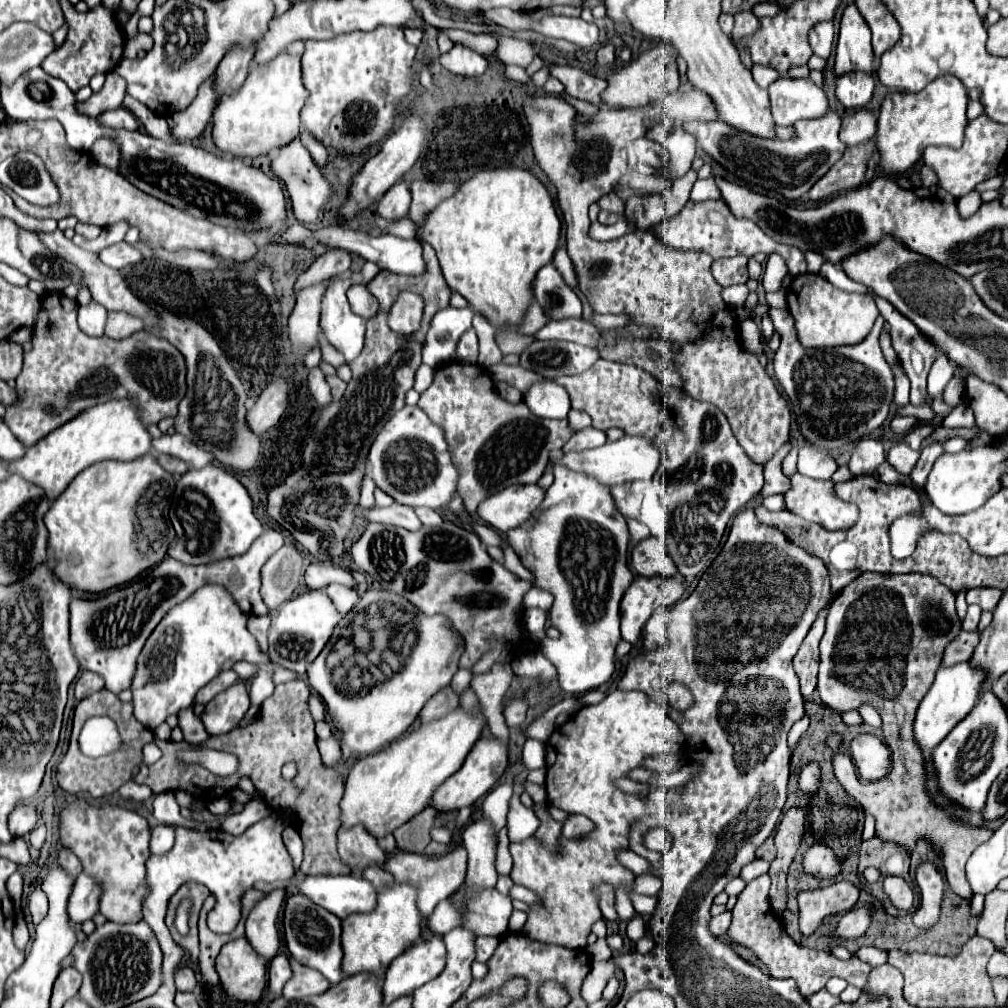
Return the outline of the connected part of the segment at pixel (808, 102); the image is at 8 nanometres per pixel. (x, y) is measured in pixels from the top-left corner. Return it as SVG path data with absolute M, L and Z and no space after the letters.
M778 78L768 92L776 126L792 126L802 118L820 118L828 112L824 90L810 78Z

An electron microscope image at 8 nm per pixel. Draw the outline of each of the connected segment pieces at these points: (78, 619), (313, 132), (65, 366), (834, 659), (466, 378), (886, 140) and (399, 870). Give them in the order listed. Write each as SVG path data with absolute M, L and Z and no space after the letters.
M266 530L242 556L206 566L184 566L178 560L166 556L156 568L144 572L126 586L120 586L98 598L74 598L70 602L70 642L80 668L100 674L106 682L106 688L114 694L126 690L134 676L136 658L156 624L170 608L184 602L192 592L206 584L224 586L234 596L240 610L248 616L268 614L268 608L258 592L260 568L282 546L284 536L276 530Z
M378 26L372 32L348 32L332 40L306 40L306 50L302 54L302 80L310 98L300 112L302 130L322 146L340 154L362 154L368 148L382 144L394 126L404 98L414 90L414 56L416 46L408 44L404 32L392 26Z
M52 290L42 296L40 316L32 328L32 350L24 352L24 368L16 378L16 386L38 386L38 402L34 402L34 398L18 398L16 404L6 408L6 416L4 416L4 422L8 424L12 434L16 434L16 438L26 448L30 448L40 438L44 438L46 434L50 434L52 430L68 422L68 418L78 416L82 410L114 398L134 400L140 406L142 422L158 424L166 416L176 416L178 402L186 392L184 358L168 340L156 338L150 332L134 332L124 340L112 340L108 336L90 338L78 328L76 312L78 312L78 300L68 298L64 292Z
M864 572L856 580L852 580L838 598L834 598L828 620L826 620L826 632L820 642L820 674L818 674L818 694L824 706L836 710L838 714L856 710L862 704L870 704L878 710L884 722L884 738L892 752L892 770L888 776L868 782L866 786L860 783L857 777L854 763L847 753L834 751L832 763L834 774L838 782L844 786L844 790L856 798L866 812L872 812L876 816L876 834L884 840L898 842L906 846L908 850L914 848L918 838L930 838L936 846L942 846L944 850L944 868L946 878L954 894L962 898L970 898L972 890L966 880L964 866L972 852L986 842L994 828L982 824L972 826L968 822L962 822L954 816L952 808L940 806L934 802L934 798L926 792L924 784L928 780L922 748L918 746L914 738L914 718L918 704L926 696L928 688L934 682L936 670L942 666L942 656L946 646L958 636L962 630L962 620L956 614L956 594L942 586L936 578L930 578L928 574L876 574L876 572Z
M452 362L438 368L432 386L420 394L418 406L428 414L428 418L434 424L440 424L446 430L446 442L452 454L452 462L458 466L460 474L458 494L462 496L464 508L470 514L476 514L478 506L486 498L490 498L490 494L498 494L500 490L512 484L536 484L550 462L550 452L562 448L570 440L568 420L548 420L548 418L546 418L546 440L544 440L544 418L532 414L526 402L510 404L504 398L500 398L498 392L494 390L492 378L488 376L486 368L478 364Z
M944 74L926 86L926 90L914 92L898 92L892 90L886 94L880 114L878 114L878 152L880 152L880 168L886 174L904 174L910 166L920 160L922 150L926 146L952 146L960 148L964 140L964 128L968 124L966 116L968 108L968 90L956 76Z
M460 846L454 852L448 852L446 856L440 858L428 858L416 852L404 852L404 850L396 850L394 854L388 856L388 860L382 864L382 868L386 872L390 872L394 876L394 880L398 882L414 882L414 886L420 888L418 892L418 908L422 910L422 916L426 918L428 914L432 914L432 910L438 906L438 902L448 900L464 882L466 878L466 850Z

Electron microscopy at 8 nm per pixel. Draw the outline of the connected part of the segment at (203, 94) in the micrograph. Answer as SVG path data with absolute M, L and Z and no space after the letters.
M210 76L206 78L206 82L202 82L202 86L198 88L198 96L184 112L168 116L174 136L182 138L182 142L200 136L202 130L208 126L216 104L218 104L218 92L214 90L214 76Z

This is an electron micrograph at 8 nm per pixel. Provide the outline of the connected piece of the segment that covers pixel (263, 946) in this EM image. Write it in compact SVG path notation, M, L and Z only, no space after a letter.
M284 890L266 892L250 910L246 918L246 938L258 954L264 958L274 958L280 946L280 936L276 928L276 918L284 900Z

